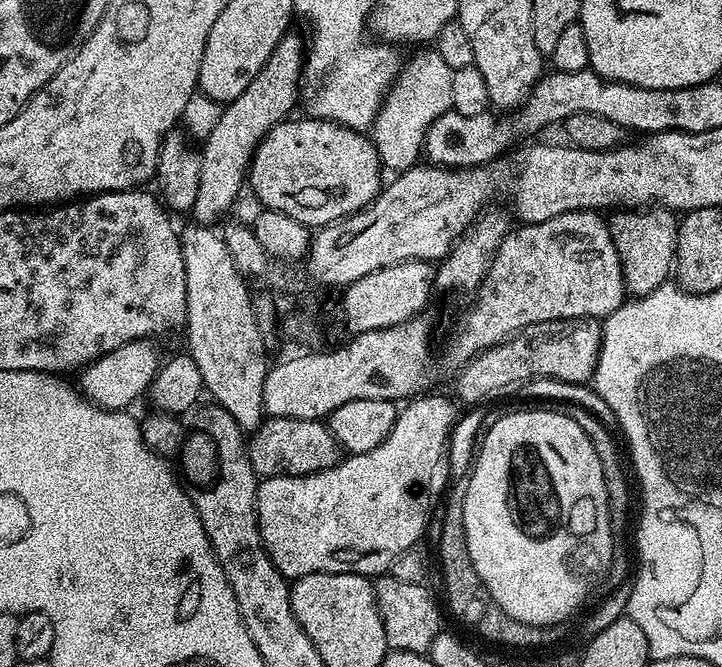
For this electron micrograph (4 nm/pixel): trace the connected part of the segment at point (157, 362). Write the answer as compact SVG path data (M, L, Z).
M148 338L131 340L95 357L89 363L92 365L80 376L79 391L83 392L87 400L91 400L99 408L107 408L110 412L131 409L131 404L147 393L162 363L162 355L160 356L159 350L152 343Z

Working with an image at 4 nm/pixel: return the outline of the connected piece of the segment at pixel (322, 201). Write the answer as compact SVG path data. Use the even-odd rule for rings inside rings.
M296 119L274 125L256 147L246 181L250 192L252 188L264 208L290 214L312 230L361 212L382 187L382 165L373 141L363 131L332 120Z

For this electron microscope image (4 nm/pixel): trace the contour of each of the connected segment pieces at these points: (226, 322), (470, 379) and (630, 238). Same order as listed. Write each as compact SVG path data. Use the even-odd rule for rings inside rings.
M189 222L185 228L179 229L178 235L186 270L187 355L192 356L194 362L198 362L198 370L202 370L202 382L207 395L212 395L211 399L230 413L240 429L251 434L266 419L262 388L266 382L270 359L268 360L268 352L264 349L266 338L260 333L260 323L254 314L254 296L253 293L248 293L249 281L244 273L238 270L223 235L215 227Z
M583 316L569 320L538 322L515 332L501 344L482 350L459 369L456 376L457 401L476 404L488 400L495 392L520 384L523 380L561 380L564 384L585 384L592 379L600 353L599 319Z
M649 206L643 210L616 210L607 217L610 238L618 250L624 287L632 298L646 296L669 283L676 259L678 220L669 209ZM612 216L612 217L611 217Z

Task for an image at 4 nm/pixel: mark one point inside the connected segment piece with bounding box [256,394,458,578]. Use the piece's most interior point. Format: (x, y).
(357, 515)

